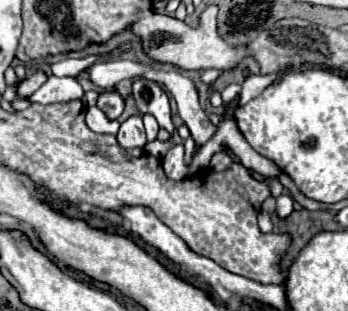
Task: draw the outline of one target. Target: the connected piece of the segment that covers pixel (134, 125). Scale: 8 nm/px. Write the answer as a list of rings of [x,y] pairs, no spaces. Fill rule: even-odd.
[[[140,115],[128,117],[120,125],[116,139],[118,139],[118,145],[124,147],[126,151],[130,151],[134,147],[144,147],[146,145],[146,133],[144,133],[144,125],[142,125],[142,117]]]

